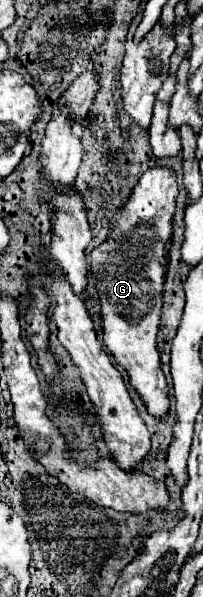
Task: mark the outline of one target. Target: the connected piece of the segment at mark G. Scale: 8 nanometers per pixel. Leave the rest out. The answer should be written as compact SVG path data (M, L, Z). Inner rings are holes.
M166 166L148 168L132 190L130 200L112 220L110 238L90 254L90 274L102 300L104 342L114 354L116 362L128 372L130 386L140 394L146 410L158 420L166 420L170 410L168 382L160 368L156 334L162 312L162 288L166 272L164 246L172 236L176 196L176 172Z

